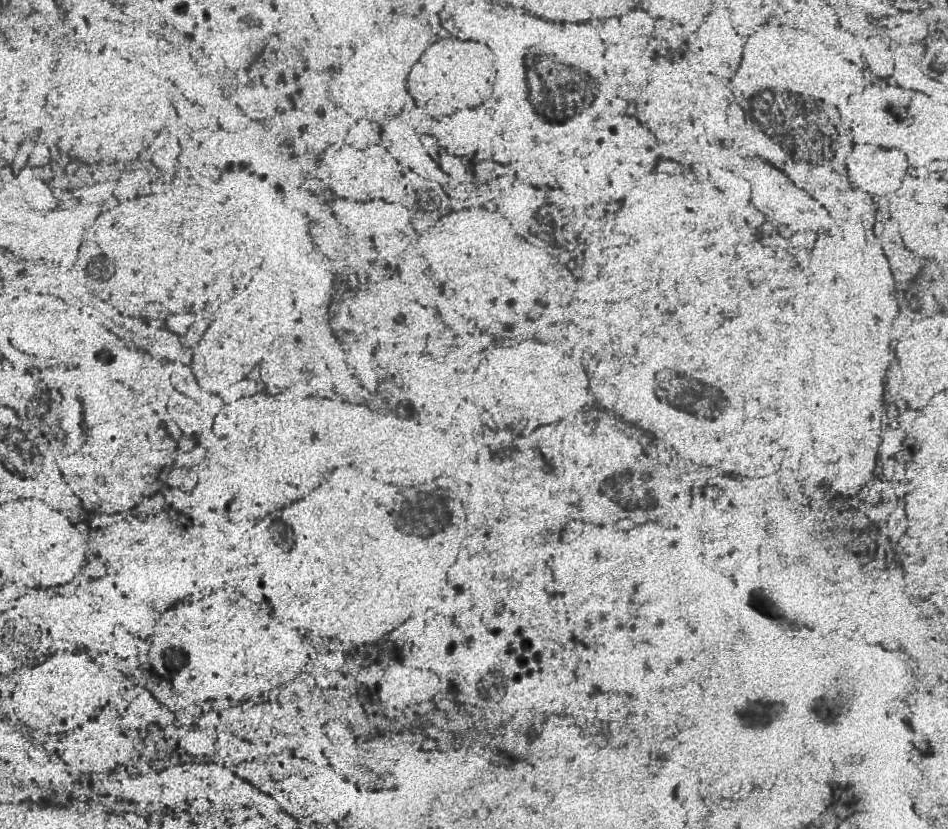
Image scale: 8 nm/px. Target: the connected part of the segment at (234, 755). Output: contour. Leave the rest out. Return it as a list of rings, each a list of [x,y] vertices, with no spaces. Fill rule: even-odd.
[[[232,737],[230,739],[230,745],[228,745],[228,755],[230,755],[230,761],[232,763],[242,763],[250,757],[250,751],[252,751],[252,743],[244,741],[244,739],[238,739],[238,737]]]

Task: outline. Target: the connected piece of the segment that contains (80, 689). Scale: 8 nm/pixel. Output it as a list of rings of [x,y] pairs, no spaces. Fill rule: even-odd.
[[[79,654],[50,656],[46,661],[23,670],[20,674],[20,681],[14,689],[14,705],[18,709],[20,719],[30,727],[36,729],[40,733],[66,733],[70,729],[80,727],[84,721],[88,721],[98,709],[102,709],[102,705],[108,701],[110,697],[111,686],[110,681],[104,677],[102,670],[94,663],[88,663],[86,658]]]

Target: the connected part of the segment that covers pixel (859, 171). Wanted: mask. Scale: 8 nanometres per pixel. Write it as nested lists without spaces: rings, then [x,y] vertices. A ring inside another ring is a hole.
[[[856,145],[848,157],[852,183],[870,197],[884,197],[898,191],[906,179],[906,157],[894,149]]]

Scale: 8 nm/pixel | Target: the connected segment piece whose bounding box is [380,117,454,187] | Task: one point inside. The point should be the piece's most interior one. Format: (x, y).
(404, 144)

